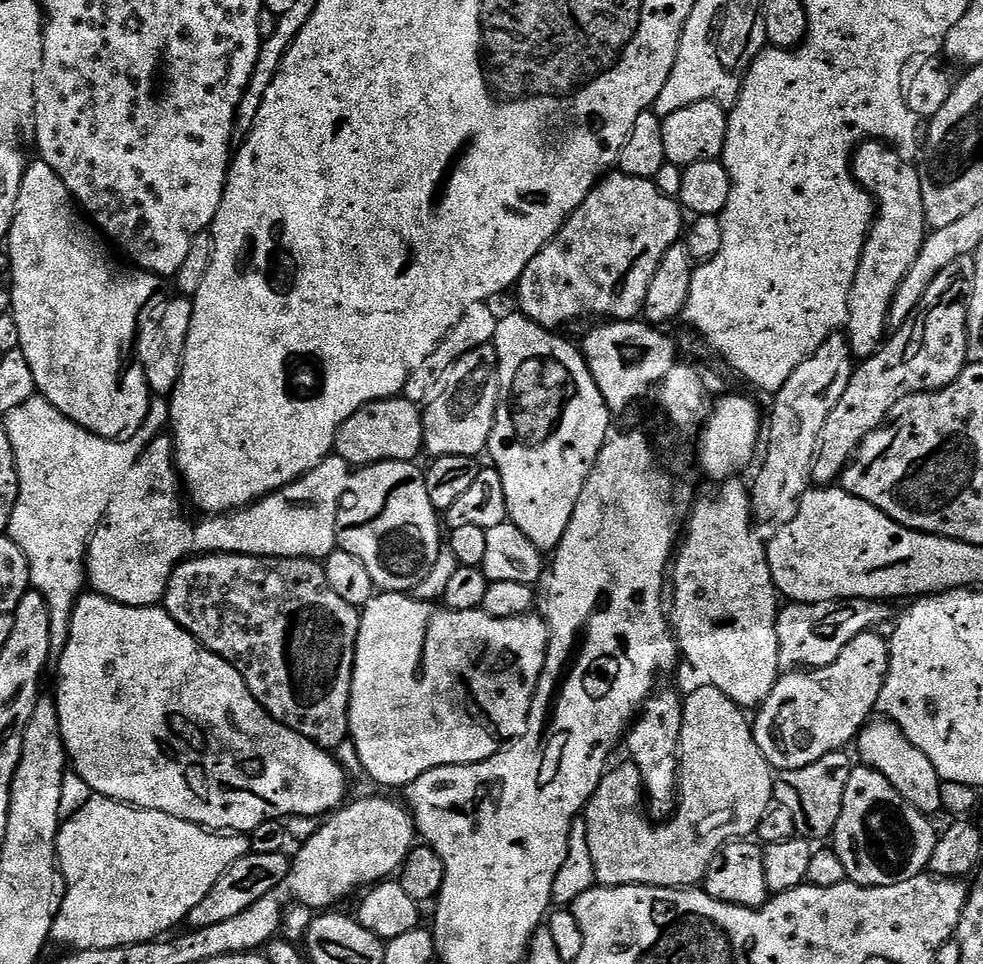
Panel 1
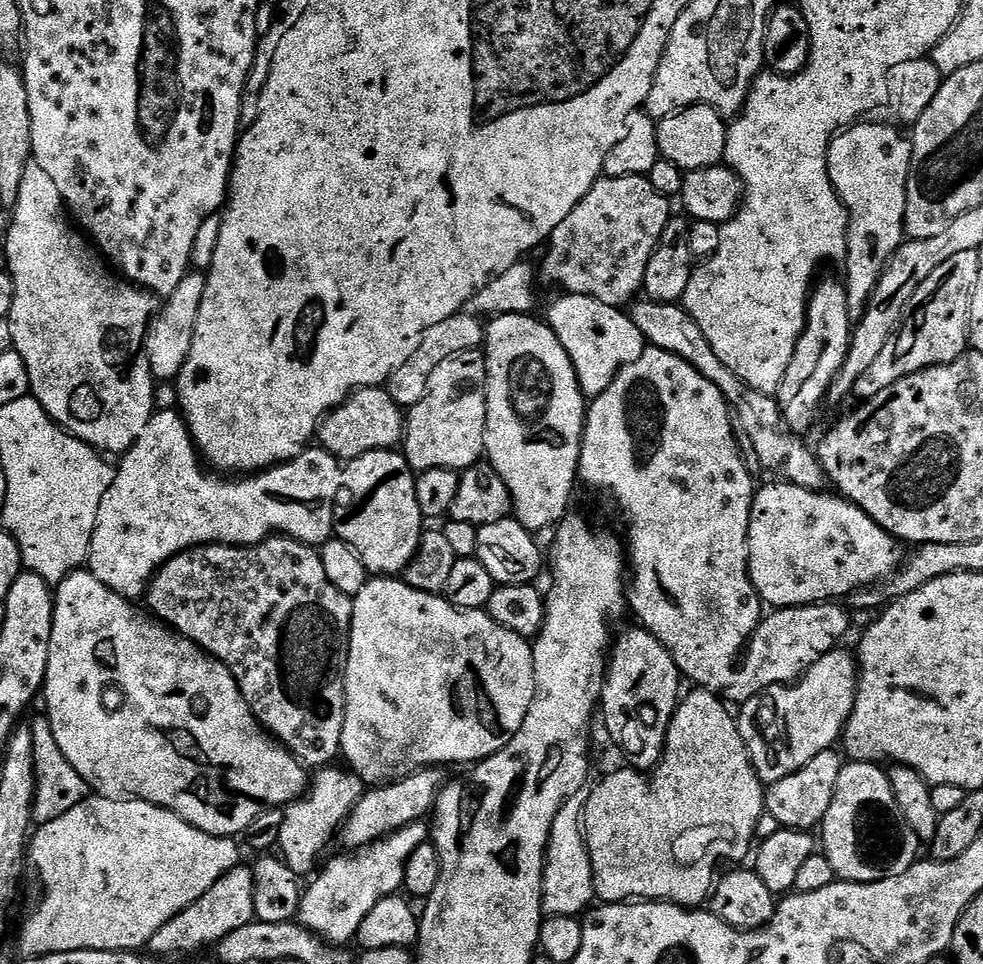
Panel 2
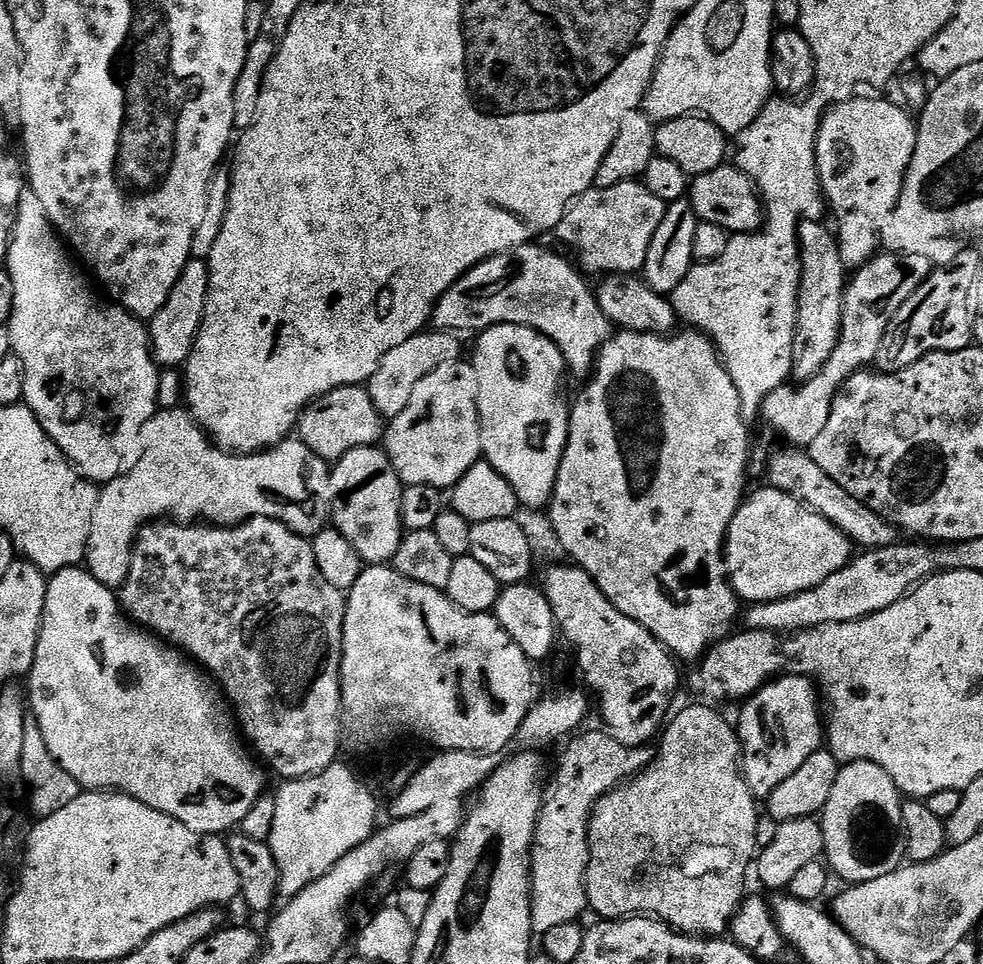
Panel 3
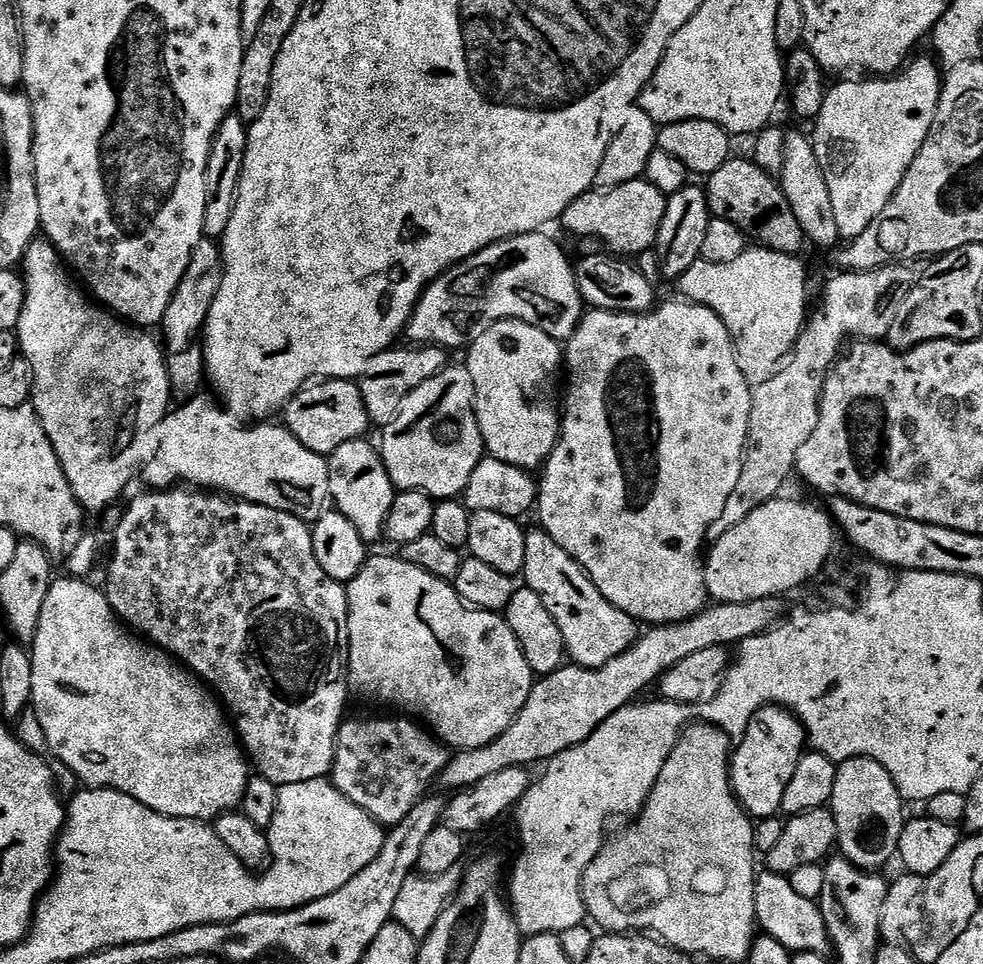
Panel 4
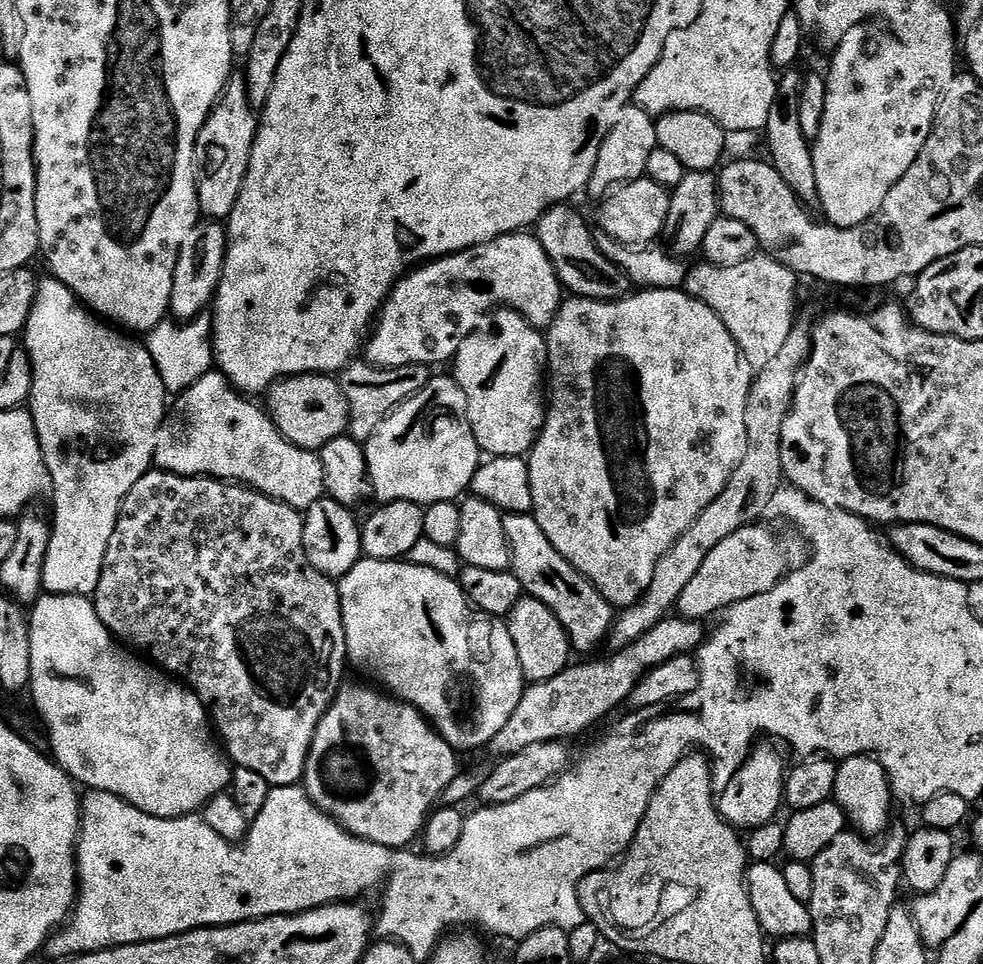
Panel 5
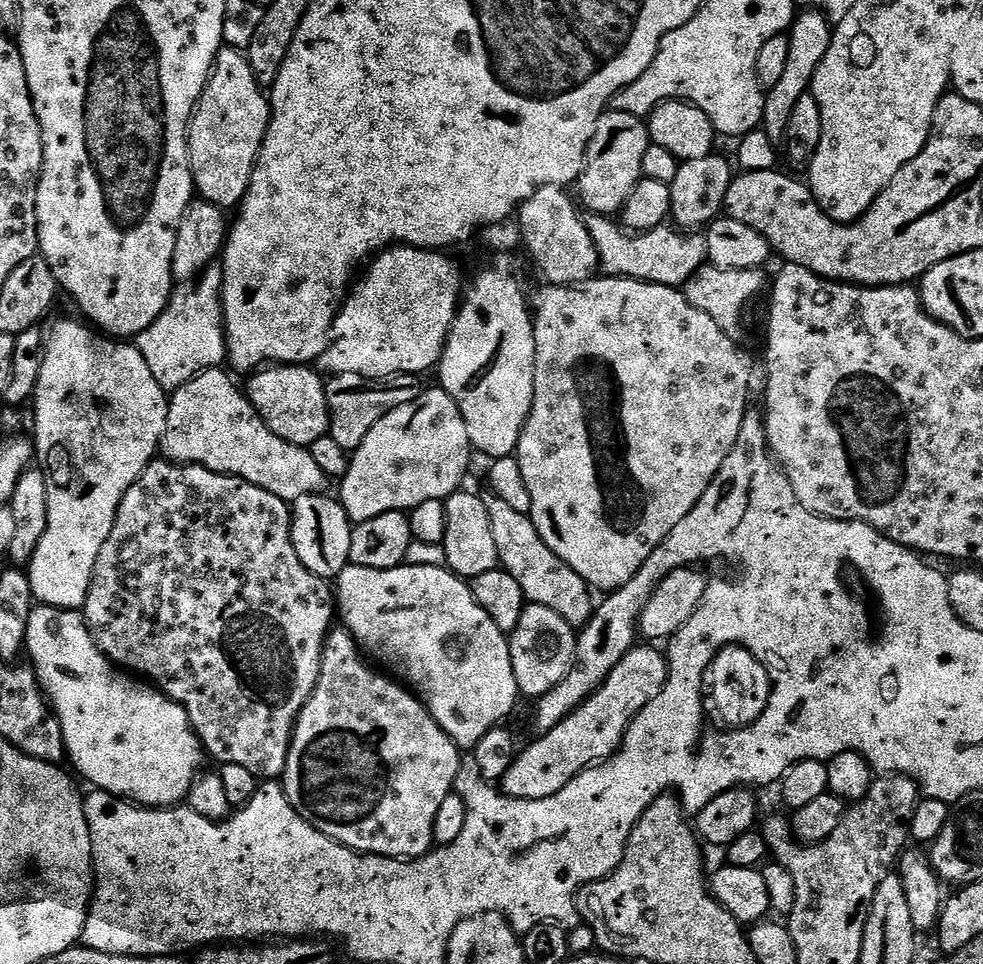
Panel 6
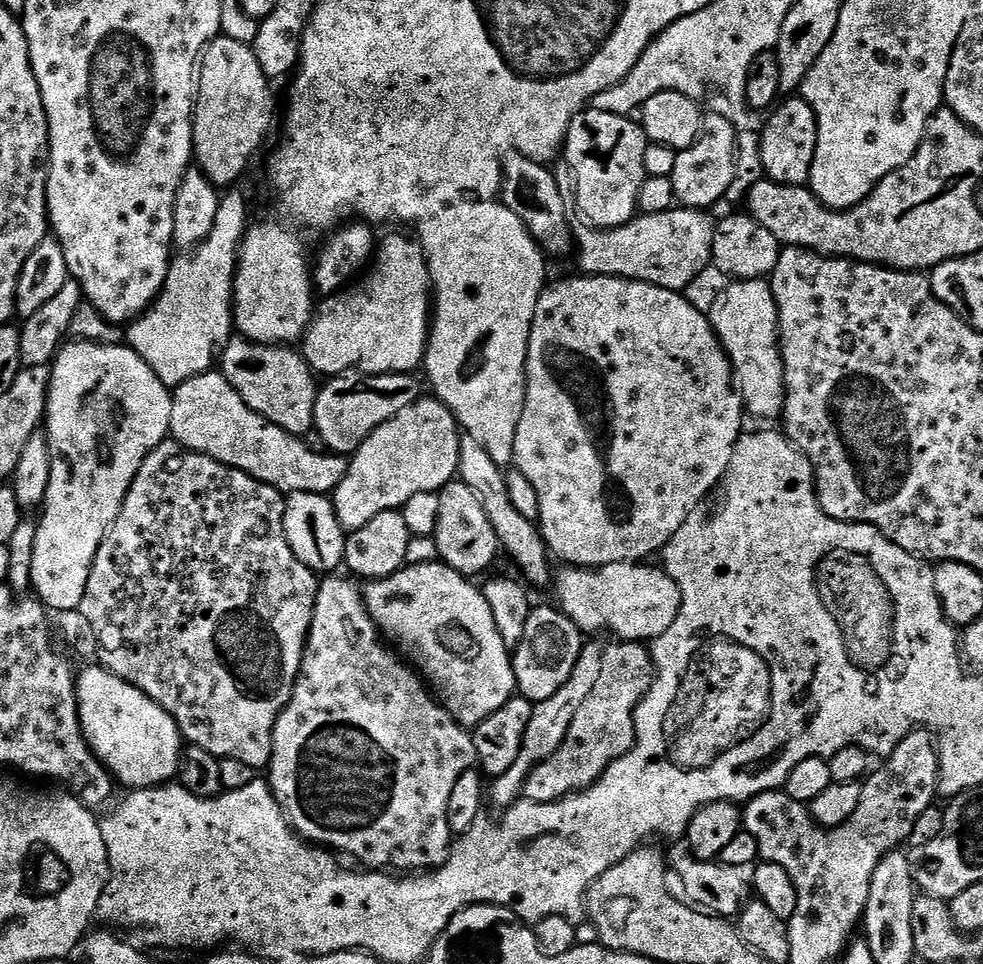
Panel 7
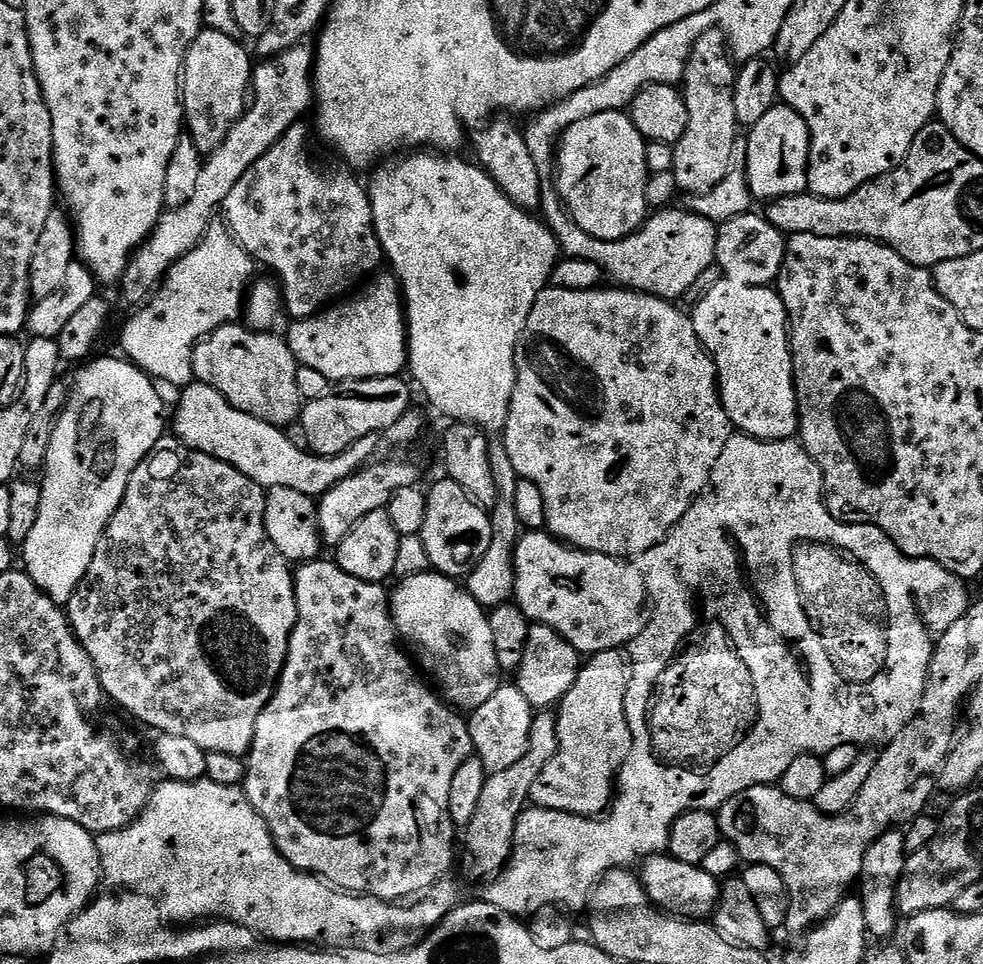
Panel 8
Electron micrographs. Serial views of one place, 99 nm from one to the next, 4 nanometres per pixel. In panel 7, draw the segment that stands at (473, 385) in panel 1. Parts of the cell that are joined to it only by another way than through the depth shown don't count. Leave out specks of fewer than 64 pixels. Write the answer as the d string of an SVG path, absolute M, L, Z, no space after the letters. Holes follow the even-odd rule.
M421 398L415 400L402 414L394 414L378 430L374 430L362 442L360 449L351 453L348 460L348 473L346 478L337 486L334 493L336 505L336 517L338 522L349 533L357 532L370 518L378 518L383 512L395 512L403 509L414 494L426 494L427 492L439 493L440 489L457 479L460 471L460 441L462 429L457 418L441 400L435 398Z

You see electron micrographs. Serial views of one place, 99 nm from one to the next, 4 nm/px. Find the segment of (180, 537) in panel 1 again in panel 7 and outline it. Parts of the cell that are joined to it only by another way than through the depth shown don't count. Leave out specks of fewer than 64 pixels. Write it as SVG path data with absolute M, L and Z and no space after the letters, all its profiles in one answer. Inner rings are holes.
M216 370L203 372L174 389L170 436L181 449L242 470L285 494L332 494L348 473L348 460L343 455L317 454L301 437L284 432L250 410L250 406L242 402L238 390L234 390L234 386L230 386L224 375Z

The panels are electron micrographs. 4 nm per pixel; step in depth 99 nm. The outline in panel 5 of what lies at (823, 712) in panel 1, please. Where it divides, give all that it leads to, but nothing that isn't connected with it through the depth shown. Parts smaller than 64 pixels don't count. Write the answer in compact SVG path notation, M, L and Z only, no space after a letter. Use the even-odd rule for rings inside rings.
M760 742L753 747L746 762L734 774L734 778L730 778L730 786L718 792L720 817L737 830L751 830L773 823L784 804L786 767L780 761L779 754L764 743L768 742Z

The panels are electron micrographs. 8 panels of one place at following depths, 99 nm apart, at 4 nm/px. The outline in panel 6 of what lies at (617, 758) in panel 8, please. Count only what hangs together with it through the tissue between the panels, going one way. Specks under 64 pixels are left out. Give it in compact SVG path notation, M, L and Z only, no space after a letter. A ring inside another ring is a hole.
M637 646L631 648L614 666L614 670L608 676L608 681L599 688L585 704L581 704L575 712L568 715L563 722L541 735L528 749L521 751L516 756L513 764L506 770L502 779L503 795L519 800L537 800L538 798L550 798L550 794L558 794L566 782L570 782L578 774L585 772L597 762L609 760L612 755L620 751L624 743L624 736L628 733L628 727L632 720L644 707L663 690L664 683L668 680L668 658L663 651L656 646Z

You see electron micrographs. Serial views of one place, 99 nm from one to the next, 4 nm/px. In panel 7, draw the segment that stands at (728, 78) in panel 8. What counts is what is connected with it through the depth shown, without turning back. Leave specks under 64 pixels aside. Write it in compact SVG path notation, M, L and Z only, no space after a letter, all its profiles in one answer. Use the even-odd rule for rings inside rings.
M705 115L700 138L694 142L694 146L676 154L674 174L671 178L677 205L712 210L720 199L723 201L727 197L736 173L737 135L738 128L726 117Z

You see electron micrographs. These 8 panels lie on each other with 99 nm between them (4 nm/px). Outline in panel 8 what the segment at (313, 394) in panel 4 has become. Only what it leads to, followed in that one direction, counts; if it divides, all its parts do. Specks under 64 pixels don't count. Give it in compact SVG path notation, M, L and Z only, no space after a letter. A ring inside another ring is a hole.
M243 323L227 324L212 332L194 350L194 377L201 384L214 386L238 410L268 424L287 429L299 421L302 397L298 386L299 367L283 335L257 332Z

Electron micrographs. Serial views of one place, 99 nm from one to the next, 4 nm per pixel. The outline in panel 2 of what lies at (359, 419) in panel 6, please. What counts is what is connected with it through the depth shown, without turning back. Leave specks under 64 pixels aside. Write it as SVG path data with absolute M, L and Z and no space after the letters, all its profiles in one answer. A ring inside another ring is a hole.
M457 314L446 318L446 322L438 322L438 326L430 326L430 330L422 334L418 350L414 350L414 354L410 354L410 358L406 358L406 362L402 362L402 366L398 366L398 370L394 370L394 374L388 379L386 387L390 398L394 398L401 410L413 408L415 404L422 402L430 374L434 374L434 366L438 366L438 362L446 362L446 358L454 358L454 354L477 351L484 343L485 331L481 317L476 314Z

